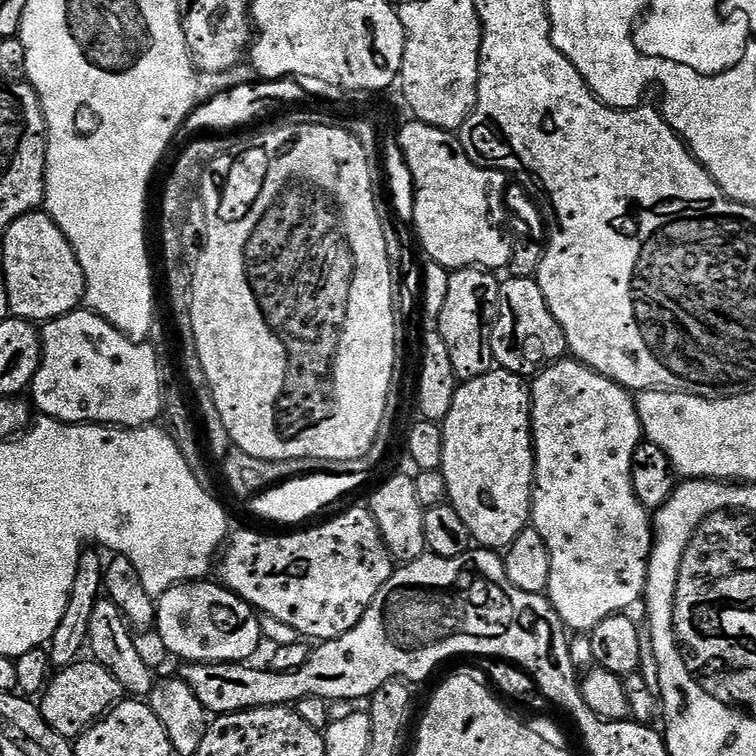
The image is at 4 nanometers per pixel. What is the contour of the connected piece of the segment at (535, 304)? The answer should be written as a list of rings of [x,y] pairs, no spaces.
[[[512,276],[501,283],[500,309],[494,322],[492,345],[496,364],[525,378],[535,377],[537,372],[543,372],[569,355],[566,334],[562,326],[558,326],[558,318],[550,314],[550,306],[546,306],[546,298],[535,279]]]

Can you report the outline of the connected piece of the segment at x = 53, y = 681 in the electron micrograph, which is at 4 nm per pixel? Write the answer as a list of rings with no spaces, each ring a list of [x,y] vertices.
[[[84,658],[69,668],[59,669],[49,679],[48,687],[44,689],[38,703],[42,718],[46,718],[55,732],[75,738],[92,727],[101,716],[105,716],[112,705],[120,703],[124,695],[124,688],[118,678],[114,678],[106,666],[91,658]]]

